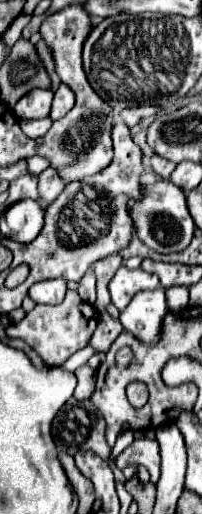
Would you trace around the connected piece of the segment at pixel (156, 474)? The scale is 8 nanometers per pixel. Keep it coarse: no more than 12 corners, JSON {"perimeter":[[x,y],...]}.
{"perimeter":[[134,440],[116,466],[146,466],[150,482],[160,478],[156,440]]}

